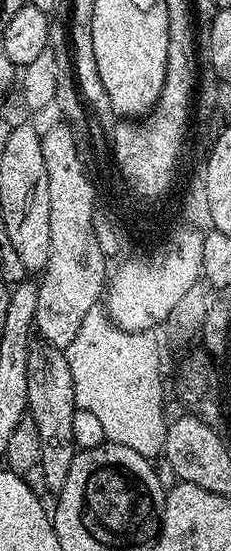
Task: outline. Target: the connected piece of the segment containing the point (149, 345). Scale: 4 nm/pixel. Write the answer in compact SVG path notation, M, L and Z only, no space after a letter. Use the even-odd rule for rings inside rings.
M98 304L95 307L91 307L91 311L87 311L87 316L83 319L82 325L79 326L79 331L75 334L75 339L71 339L71 343L65 349L65 358L71 367L71 383L75 383L75 399L77 400L77 408L82 409L83 411L92 411L96 416L98 416L98 420L102 422L105 438L108 442L111 442L114 445L131 447L132 450L138 451L139 454L150 459L156 458L164 450L161 445L161 440L166 439L166 431L168 429L167 416L165 417L163 413L165 409L165 397L161 394L163 380L159 377L157 367L157 341L158 338L156 336L143 335L135 338L129 337L129 334L117 333L112 325L109 325L109 322L105 321L103 311L101 310L100 304ZM135 423L139 423L139 427L143 425L145 431L157 431L159 435L133 435L133 425L135 425Z

